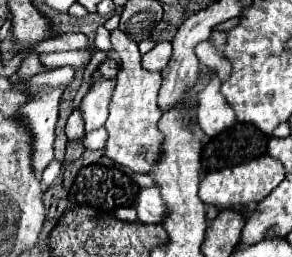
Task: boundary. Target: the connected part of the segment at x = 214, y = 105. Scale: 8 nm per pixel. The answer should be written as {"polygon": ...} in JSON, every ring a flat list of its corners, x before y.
{"polygon":[[214,75,200,91,198,123,208,137,216,137,224,129,230,129,234,121,236,121,234,111,230,111,230,105,222,99,220,79]]}

